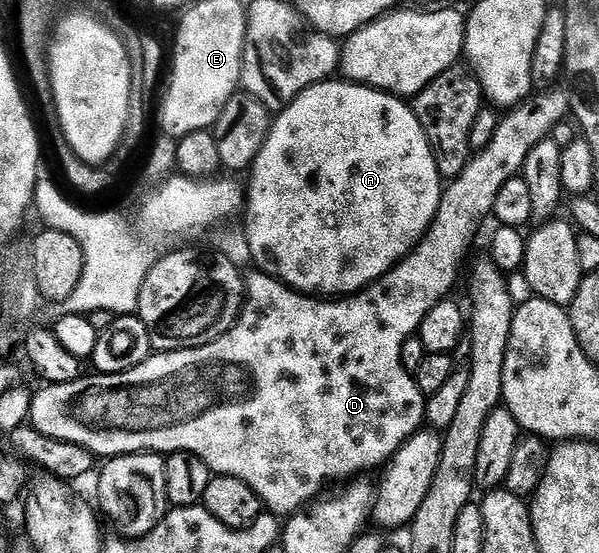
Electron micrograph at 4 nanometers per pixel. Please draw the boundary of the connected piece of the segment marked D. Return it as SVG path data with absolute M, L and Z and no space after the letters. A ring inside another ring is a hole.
M545 91L540 95L531 95L526 101L519 102L508 113L511 114L500 120L489 147L485 147L481 152L472 156L463 169L463 174L454 178L444 188L443 198L439 200L437 207L437 215L431 220L431 226L427 228L418 245L399 264L392 267L384 277L380 277L366 289L361 289L358 293L340 296L338 299L320 299L318 296L300 293L298 289L284 285L278 277L271 277L262 271L254 271L255 273L251 273L247 277L247 302L243 305L243 314L240 315L239 322L228 333L221 334L219 338L216 336L195 349L177 349L174 353L156 352L146 361L123 373L100 373L92 375L93 377L82 375L73 382L44 384L44 389L40 393L36 392L31 398L29 424L37 431L41 431L41 435L49 435L58 441L77 443L99 459L122 457L124 453L157 453L160 455L192 453L211 468L212 474L241 479L241 483L248 485L263 500L264 506L275 515L284 515L283 513L294 515L304 507L310 506L316 500L317 496L315 495L321 492L323 485L329 484L330 481L341 479L347 483L355 479L350 479L350 477L355 477L358 473L365 472L366 469L375 469L378 465L386 466L395 456L395 452L424 428L427 415L427 402L423 392L417 387L413 374L401 363L401 347L407 342L408 337L418 334L421 319L425 319L425 315L429 315L429 311L433 311L433 307L437 307L437 303L446 301L452 296L451 288L454 287L455 280L459 277L459 268L462 267L463 260L466 259L467 252L471 249L471 240L474 239L479 224L486 217L492 216L497 203L497 191L501 191L501 187L505 187L505 183L509 183L509 179L522 174L523 164L529 151L533 151L533 147L537 147L537 143L550 138L551 132L555 130L555 124L568 120L567 95L563 91Z

